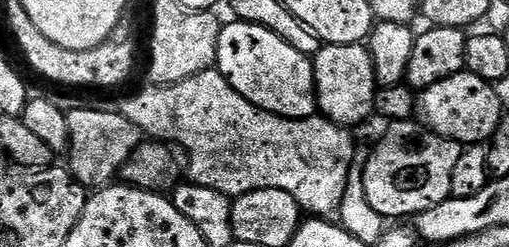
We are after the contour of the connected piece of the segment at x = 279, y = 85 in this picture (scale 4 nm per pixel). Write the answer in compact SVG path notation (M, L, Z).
M226 23L221 29L215 65L216 71L224 74L229 85L264 112L292 120L318 115L312 59L263 26L232 23Z

